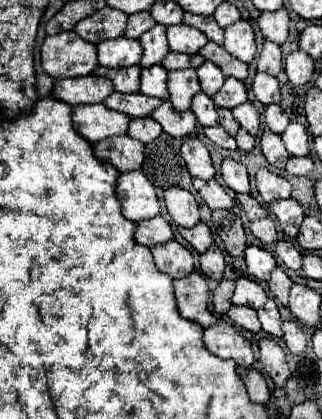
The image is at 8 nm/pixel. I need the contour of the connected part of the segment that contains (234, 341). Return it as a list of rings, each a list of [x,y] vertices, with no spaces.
[[[218,322],[210,328],[206,328],[204,344],[216,356],[234,358],[236,362],[242,362],[242,366],[246,366],[246,368],[250,368],[254,362],[250,342],[236,330],[236,326],[228,324],[228,322]]]

